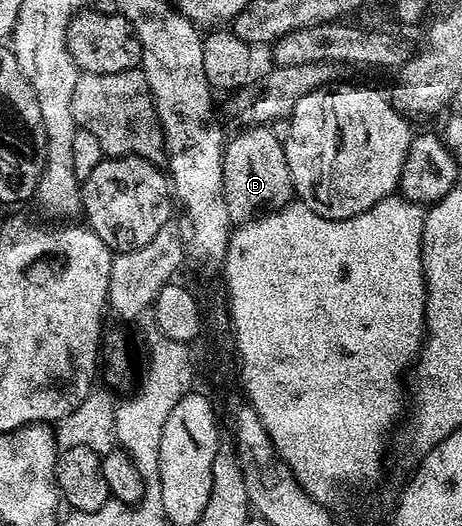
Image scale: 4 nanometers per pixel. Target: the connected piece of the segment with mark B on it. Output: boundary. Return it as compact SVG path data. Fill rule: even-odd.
M248 126L240 131L244 132L238 133L233 140L231 137L224 146L224 197L229 221L236 226L246 224L250 220L259 220L269 212L287 208L294 200L284 146L278 142L278 138L274 138L271 127Z

